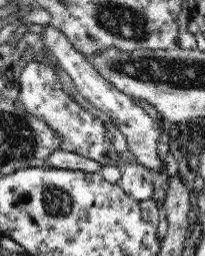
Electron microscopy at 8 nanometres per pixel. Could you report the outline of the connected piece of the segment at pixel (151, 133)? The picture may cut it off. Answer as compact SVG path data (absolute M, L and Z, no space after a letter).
M52 25L45 26L47 27L47 33L42 36L44 43L55 53L62 67L71 75L73 82L77 85L77 90L81 92L85 100L98 110L105 111L108 116L111 116L112 120L119 123L119 129L128 142L128 149L135 155L140 165L157 171L157 173L159 171L166 173L166 162L161 159L157 146L161 127L158 116L144 104L135 101L127 93L120 91L117 85L103 77L101 72L93 66L93 62L89 62L86 56L77 51L57 28Z

